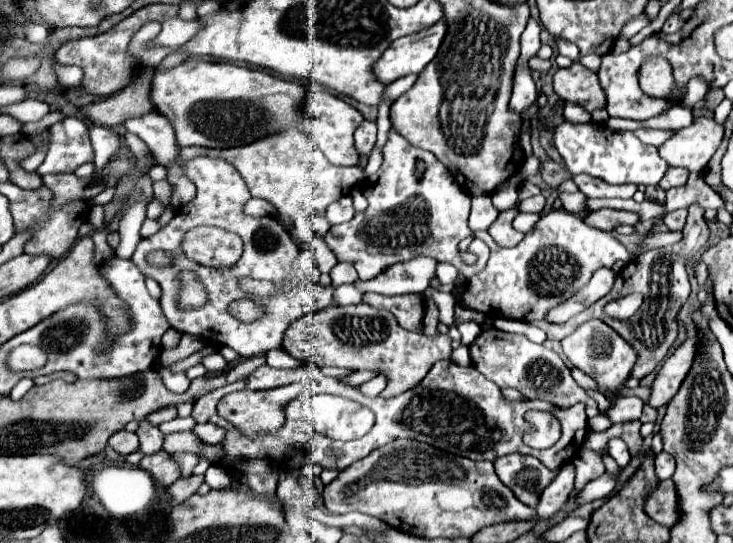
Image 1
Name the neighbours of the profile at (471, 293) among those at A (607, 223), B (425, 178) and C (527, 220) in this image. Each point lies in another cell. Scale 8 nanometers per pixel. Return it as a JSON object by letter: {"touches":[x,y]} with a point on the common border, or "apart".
{"A":{"touches":[594,226]},"B":{"touches":[485,265]},"C":{"touches":[534,226]}}

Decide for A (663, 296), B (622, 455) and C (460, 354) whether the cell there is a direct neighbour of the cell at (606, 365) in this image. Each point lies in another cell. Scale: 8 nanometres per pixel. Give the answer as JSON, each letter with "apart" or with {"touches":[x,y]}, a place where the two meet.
{"A":{"touches":[619,336]},"B":"apart","C":"apart"}

